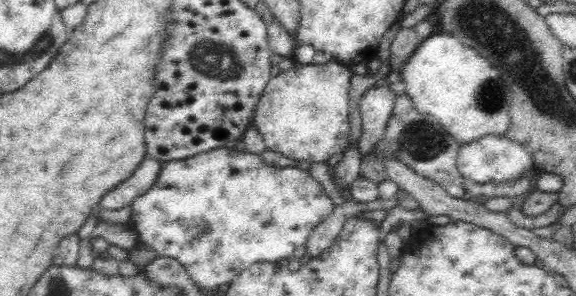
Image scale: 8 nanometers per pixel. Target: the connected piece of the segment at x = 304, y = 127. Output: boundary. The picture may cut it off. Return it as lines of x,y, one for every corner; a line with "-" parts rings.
336,60
325,64
302,65
294,63
289,70
282,71
267,82
258,101
252,124
260,131
268,149
294,160
326,162
334,154
343,152
349,140
349,100
350,67

